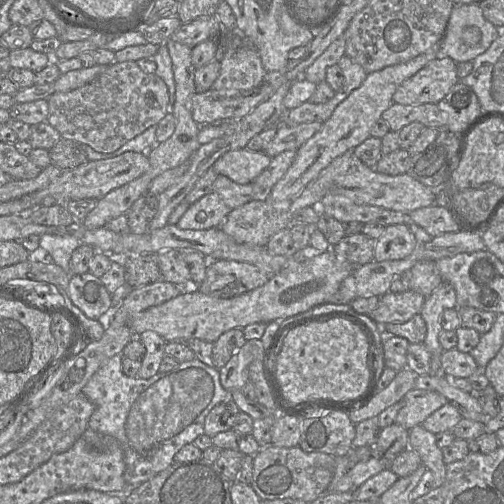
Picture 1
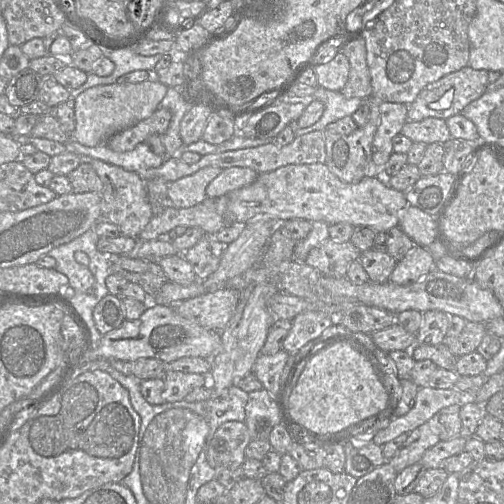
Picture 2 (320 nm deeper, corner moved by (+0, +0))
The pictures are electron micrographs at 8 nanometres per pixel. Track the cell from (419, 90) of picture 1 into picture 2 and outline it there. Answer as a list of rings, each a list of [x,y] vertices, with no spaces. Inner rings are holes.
[[[466,66],[428,84],[421,90],[416,99],[407,105],[408,121],[419,122],[430,117],[446,120],[460,114],[468,104],[484,94],[489,84],[488,72],[488,70],[476,70]]]

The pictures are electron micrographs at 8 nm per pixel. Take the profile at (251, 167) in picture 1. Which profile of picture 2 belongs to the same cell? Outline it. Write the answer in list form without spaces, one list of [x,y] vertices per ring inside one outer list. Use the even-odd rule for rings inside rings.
[[[248,167],[221,169],[218,176],[206,188],[206,197],[216,198],[254,182],[259,173]]]

